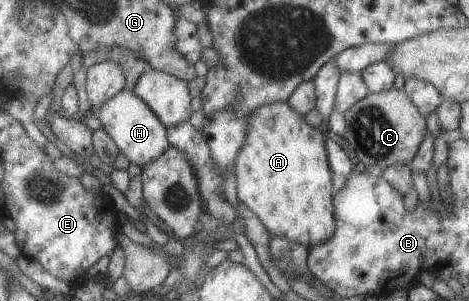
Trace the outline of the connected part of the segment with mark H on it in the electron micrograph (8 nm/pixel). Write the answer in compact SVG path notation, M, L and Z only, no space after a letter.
M128 86L110 101L105 102L97 109L93 108L93 113L100 120L102 128L106 129L116 141L126 158L141 168L149 162L154 162L172 145L168 138L167 126L164 126L159 115Z

